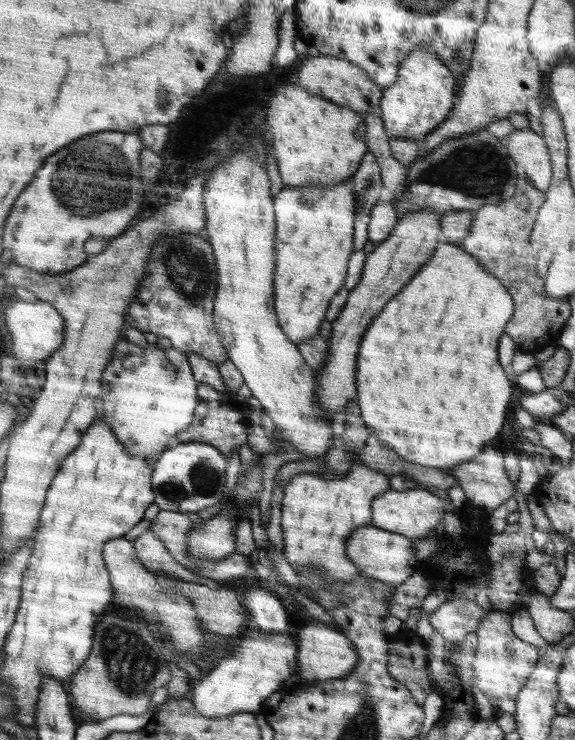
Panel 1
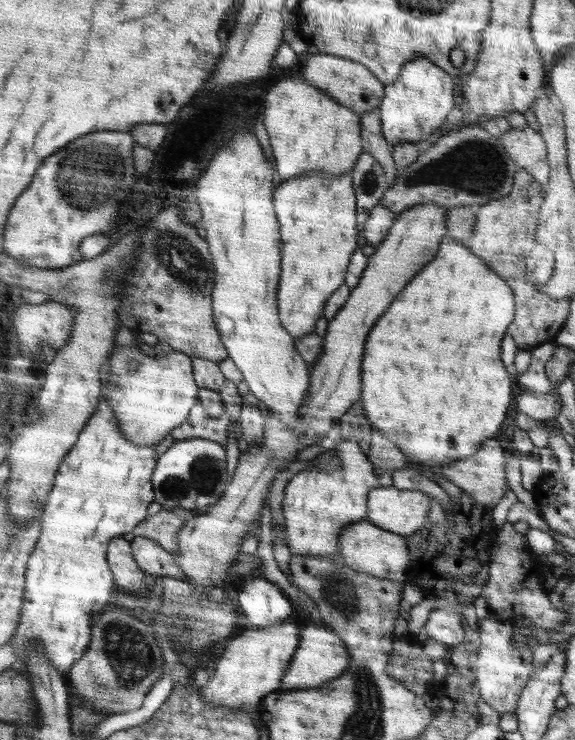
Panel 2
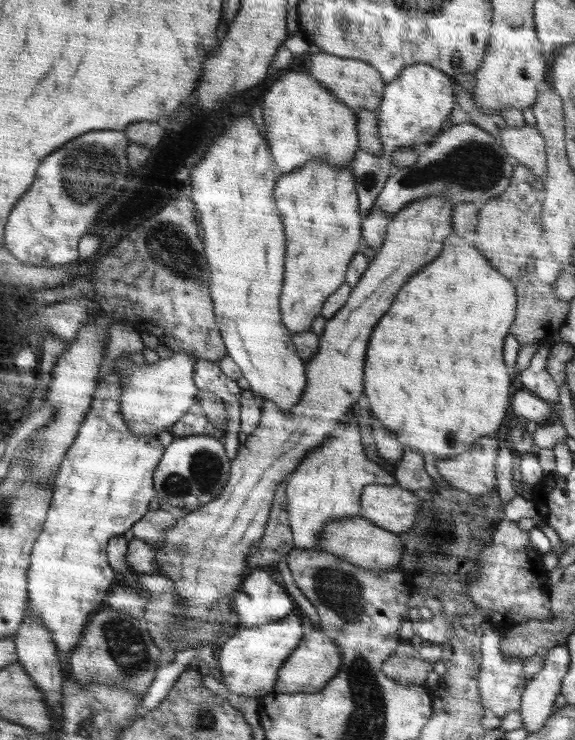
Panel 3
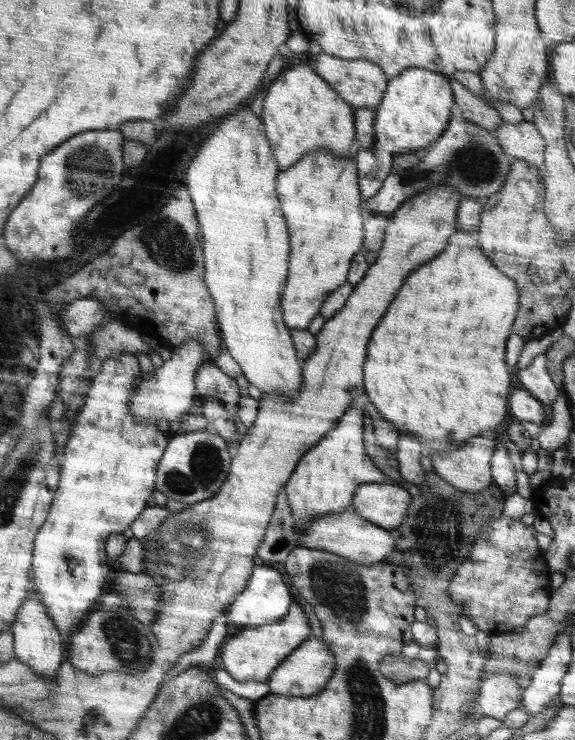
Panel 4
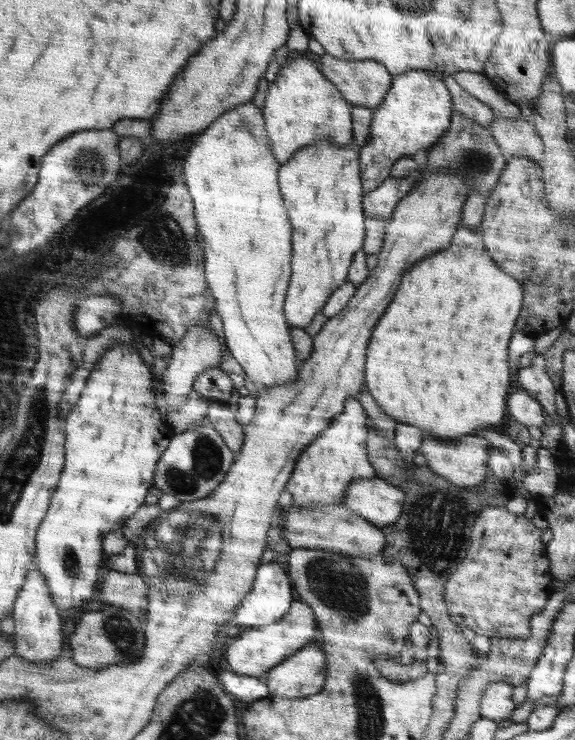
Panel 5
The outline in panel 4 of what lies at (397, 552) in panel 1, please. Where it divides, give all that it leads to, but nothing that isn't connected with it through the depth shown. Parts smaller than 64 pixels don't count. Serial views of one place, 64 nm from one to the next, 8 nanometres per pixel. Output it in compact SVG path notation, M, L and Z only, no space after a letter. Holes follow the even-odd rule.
M352 509L315 519L304 534L294 534L294 537L299 546L331 552L358 564L388 563L388 556L396 550L396 541L388 529L367 522Z

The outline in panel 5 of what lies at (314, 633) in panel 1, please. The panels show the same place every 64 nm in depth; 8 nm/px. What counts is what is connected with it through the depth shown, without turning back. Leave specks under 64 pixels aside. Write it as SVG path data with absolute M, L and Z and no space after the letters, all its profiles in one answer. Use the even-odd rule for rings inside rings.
M312 642L266 672L263 679L270 695L295 699L320 692L326 676L326 653Z

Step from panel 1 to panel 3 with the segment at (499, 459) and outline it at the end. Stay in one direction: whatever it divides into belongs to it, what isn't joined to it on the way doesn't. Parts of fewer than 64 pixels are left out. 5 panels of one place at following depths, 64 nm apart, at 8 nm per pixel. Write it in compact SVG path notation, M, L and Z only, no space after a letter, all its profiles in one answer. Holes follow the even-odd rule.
M493 436L480 438L471 452L438 460L438 473L452 487L488 496L497 491L497 459L500 444Z

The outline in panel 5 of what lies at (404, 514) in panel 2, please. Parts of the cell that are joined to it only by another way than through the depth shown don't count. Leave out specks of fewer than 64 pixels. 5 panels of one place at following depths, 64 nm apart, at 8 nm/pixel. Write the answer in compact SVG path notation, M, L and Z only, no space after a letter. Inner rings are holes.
M357 479L350 484L344 497L346 508L380 528L400 519L406 493L382 479Z

